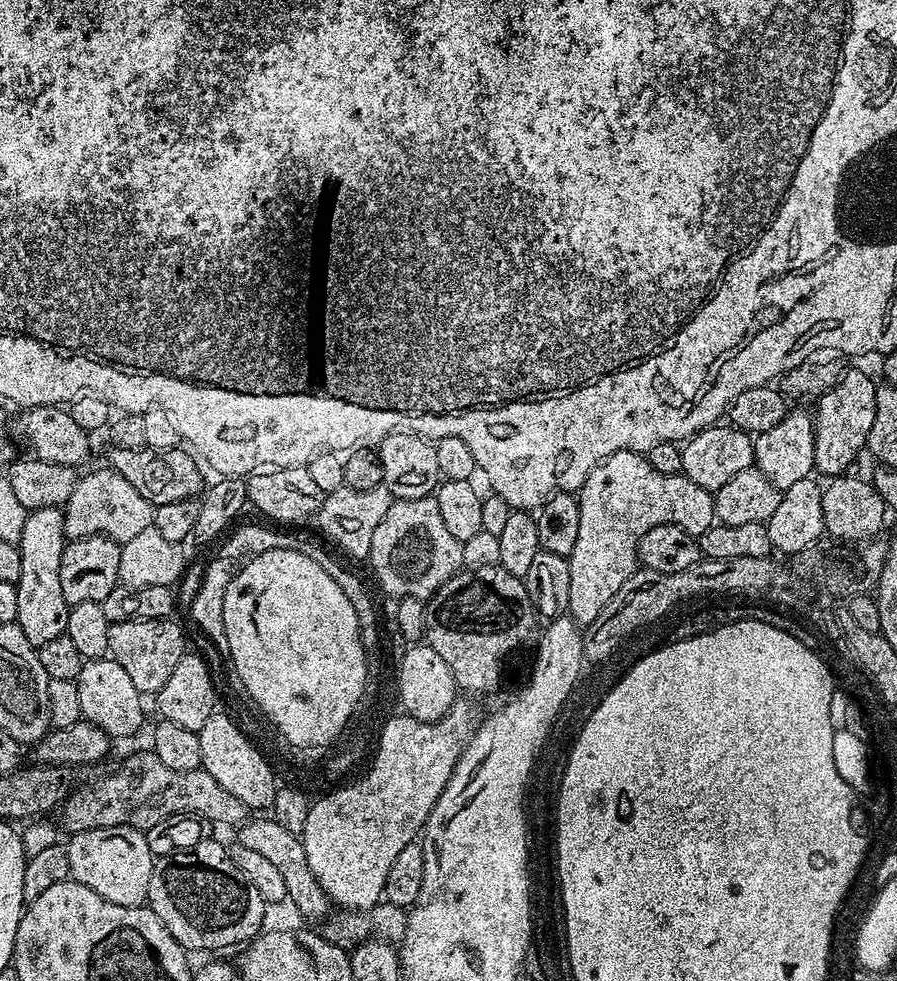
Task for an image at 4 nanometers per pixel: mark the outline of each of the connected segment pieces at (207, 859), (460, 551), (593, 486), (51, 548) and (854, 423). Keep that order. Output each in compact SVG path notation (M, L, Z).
M215 838L198 842L198 846L185 852L175 852L169 856L159 857L153 863L147 907L151 908L152 913L162 922L162 926L170 930L172 937L185 950L228 948L231 944L240 943L243 945L261 931L260 923L263 922L264 911L266 911L262 894L258 894L258 890L254 890L254 886L242 874L242 870L234 866L229 849L223 848Z
M435 495L409 500L393 499L390 510L382 517L382 522L374 530L374 539L370 542L370 554L367 559L372 563L372 572L384 592L389 592L392 598L413 596L427 601L429 596L442 587L451 576L461 571L464 564L464 549L462 541L454 538L446 525L442 523L442 513L438 511Z
M615 452L600 461L578 490L578 539L569 554L570 602L567 615L587 626L606 610L618 590L638 571L638 542L646 530L663 524L682 526L691 536L699 536L717 523L713 493L683 474L658 474L647 455Z
M34 508L22 526L19 550L22 574L14 581L18 590L18 614L15 623L33 646L50 642L64 635L69 604L62 594L62 552L66 543L64 514L60 508Z
M845 371L843 378L838 381L829 392L819 397L817 408L814 408L814 423L816 425L816 438L814 442L814 458L816 459L815 471L821 472L824 478L843 476L848 468L863 453L868 446L870 438L870 426L874 426L874 414L876 413L876 389L877 381L872 381L864 372Z

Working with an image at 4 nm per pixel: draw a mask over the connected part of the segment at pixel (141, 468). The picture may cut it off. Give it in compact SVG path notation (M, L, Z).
M145 446L141 449L113 447L107 463L113 472L122 474L122 478L126 478L126 482L130 482L130 486L134 486L134 490L138 490L138 494L142 494L142 498L149 500L153 506L199 497L205 484L197 457L191 451L183 452L180 448L152 447Z

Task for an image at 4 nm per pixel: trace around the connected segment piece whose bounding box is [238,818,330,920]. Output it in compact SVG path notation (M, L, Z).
M249 818L239 825L238 842L246 846L249 850L254 850L258 854L263 854L277 870L282 873L282 878L286 878L286 894L290 904L293 904L304 916L309 916L312 920L320 920L330 909L330 901L322 886L318 884L318 878L310 870L306 862L306 850L304 841L297 833L286 830L274 818L268 820L255 820Z

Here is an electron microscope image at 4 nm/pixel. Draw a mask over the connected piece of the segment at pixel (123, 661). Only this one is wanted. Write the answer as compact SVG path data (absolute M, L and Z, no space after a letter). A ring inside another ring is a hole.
M175 619L131 620L108 625L108 656L126 670L127 676L142 694L155 694L166 686L174 666L184 657L184 632L175 624Z

